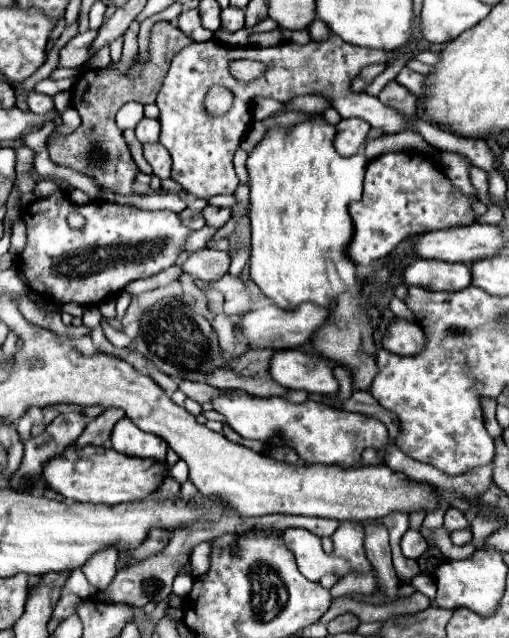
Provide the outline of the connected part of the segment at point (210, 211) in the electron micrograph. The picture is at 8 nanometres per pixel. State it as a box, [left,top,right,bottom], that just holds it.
[203,206,231,230]

